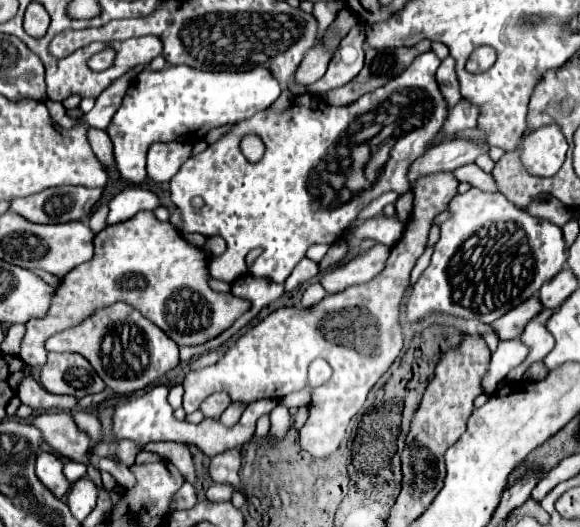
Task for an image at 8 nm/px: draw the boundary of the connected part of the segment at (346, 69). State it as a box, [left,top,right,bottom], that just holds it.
[308,24,365,95]

